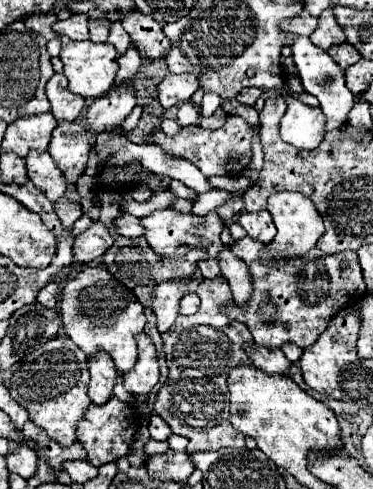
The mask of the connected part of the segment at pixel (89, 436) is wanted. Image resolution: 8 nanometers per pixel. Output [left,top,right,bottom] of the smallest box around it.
[77,397,139,467]

